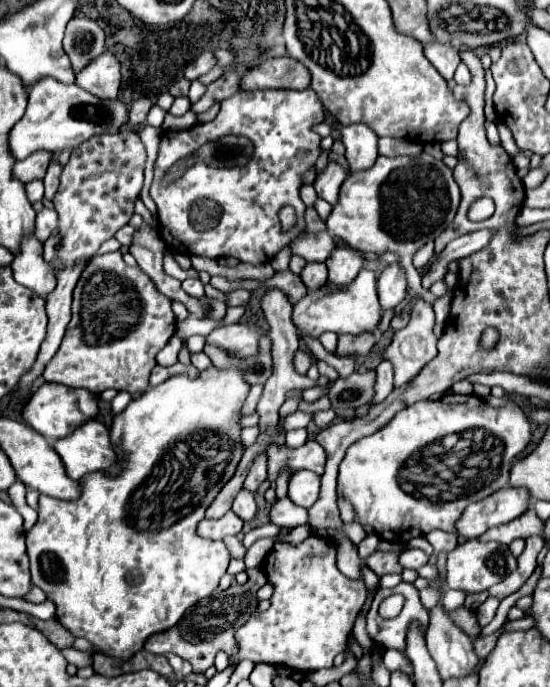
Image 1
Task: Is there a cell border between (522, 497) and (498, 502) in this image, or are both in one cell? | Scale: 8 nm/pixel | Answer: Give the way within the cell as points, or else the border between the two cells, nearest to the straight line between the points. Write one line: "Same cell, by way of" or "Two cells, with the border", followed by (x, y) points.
Same cell, by way of (511, 505)

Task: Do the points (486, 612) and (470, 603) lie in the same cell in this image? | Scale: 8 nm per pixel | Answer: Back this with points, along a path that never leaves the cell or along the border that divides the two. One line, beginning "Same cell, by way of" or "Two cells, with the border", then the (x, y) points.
Two cells, with the border (475, 612), (490, 597)

